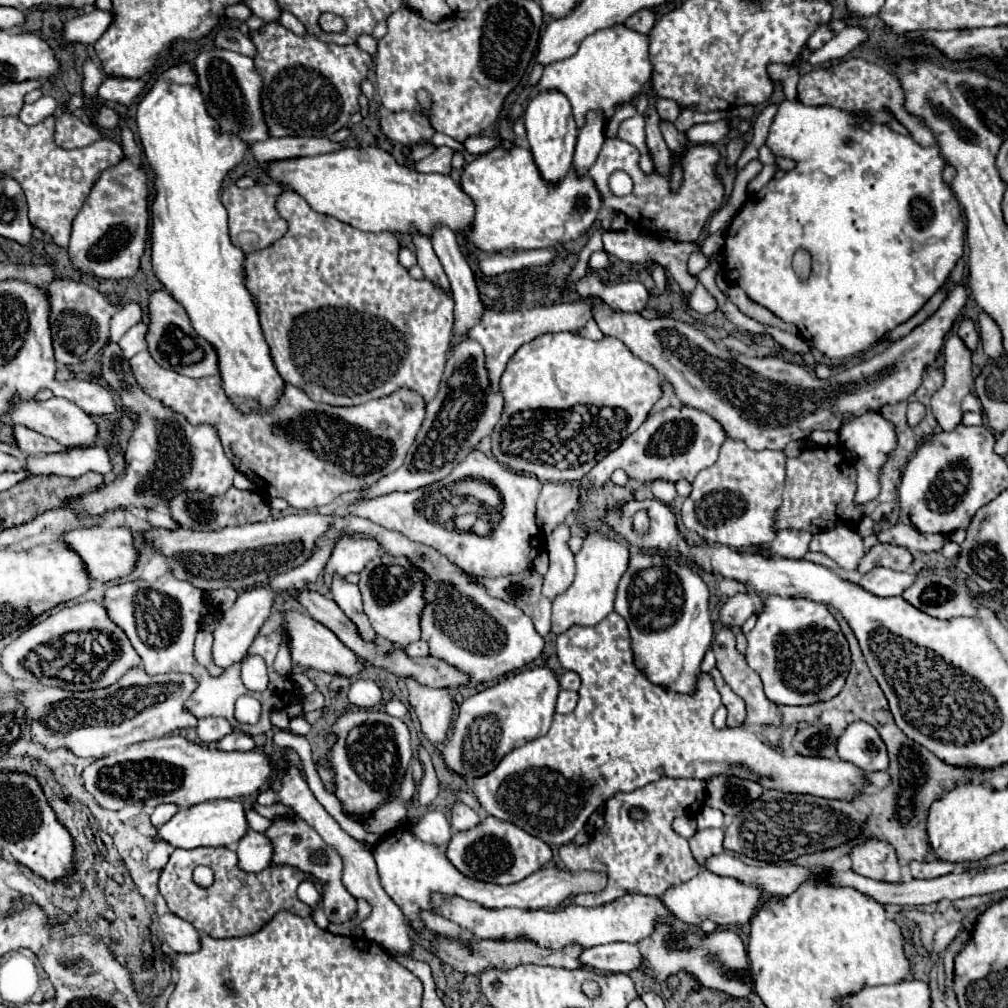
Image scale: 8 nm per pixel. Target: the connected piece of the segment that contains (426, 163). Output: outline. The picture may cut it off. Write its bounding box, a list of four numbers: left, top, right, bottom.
[416,147,454,173]

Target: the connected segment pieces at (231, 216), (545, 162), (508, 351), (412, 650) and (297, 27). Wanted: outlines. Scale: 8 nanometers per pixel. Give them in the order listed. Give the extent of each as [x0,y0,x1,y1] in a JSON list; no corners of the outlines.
[[222,183,286,253],[524,91,578,185],[468,301,590,391],[404,641,428,657],[280,11,306,35]]

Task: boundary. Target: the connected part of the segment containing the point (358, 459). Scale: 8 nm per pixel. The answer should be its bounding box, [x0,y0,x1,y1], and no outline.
[130,351,426,509]

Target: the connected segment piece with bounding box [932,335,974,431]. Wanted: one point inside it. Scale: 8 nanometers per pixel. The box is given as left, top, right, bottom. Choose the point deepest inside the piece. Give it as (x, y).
(946, 403)

